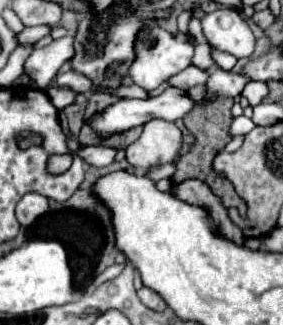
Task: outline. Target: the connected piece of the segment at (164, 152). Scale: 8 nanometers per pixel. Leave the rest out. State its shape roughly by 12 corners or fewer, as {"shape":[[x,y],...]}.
{"shape":[[165,119],[145,123],[127,147],[141,171],[173,163],[181,129]]}

